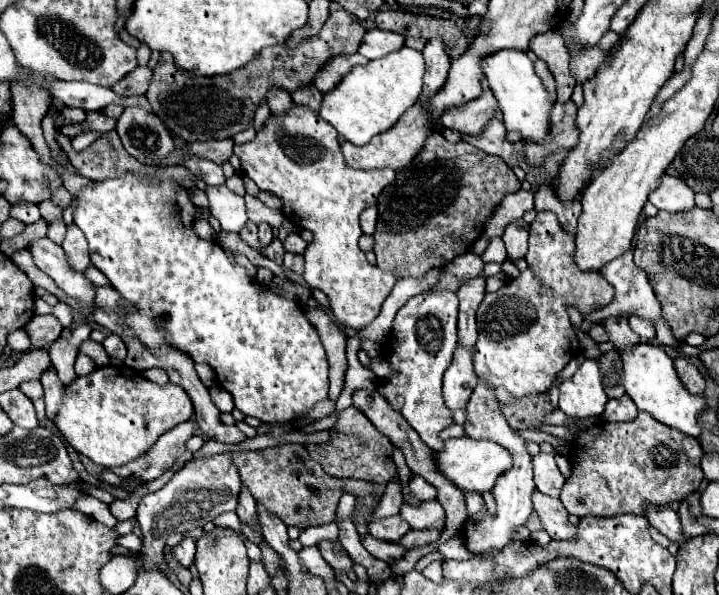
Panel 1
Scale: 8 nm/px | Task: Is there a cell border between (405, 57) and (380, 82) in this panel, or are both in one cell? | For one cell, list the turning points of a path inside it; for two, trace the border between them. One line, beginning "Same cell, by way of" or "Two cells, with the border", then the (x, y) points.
Same cell, by way of (394, 72)

